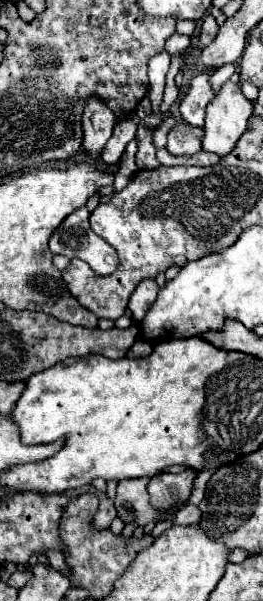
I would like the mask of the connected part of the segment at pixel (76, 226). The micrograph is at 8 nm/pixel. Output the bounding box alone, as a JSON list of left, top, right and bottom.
[50,208,118,274]

